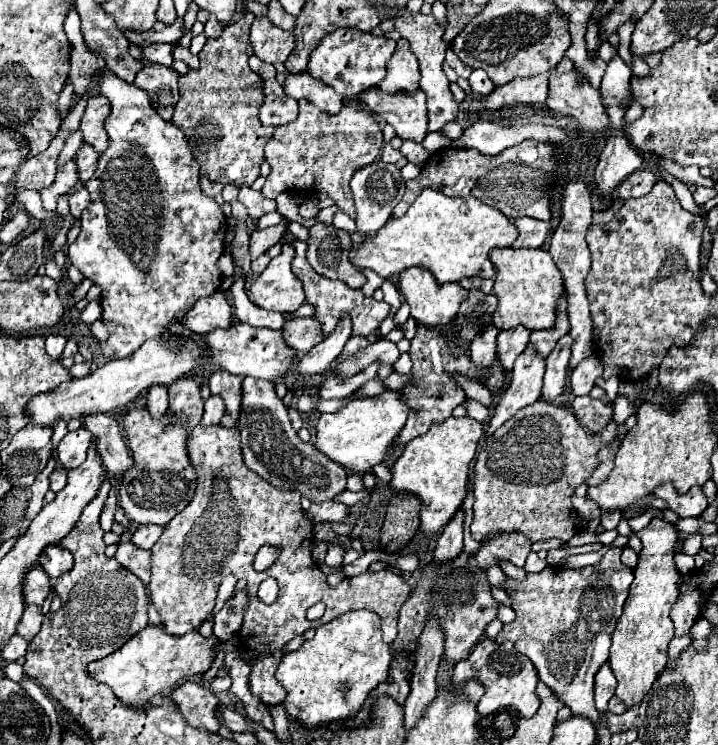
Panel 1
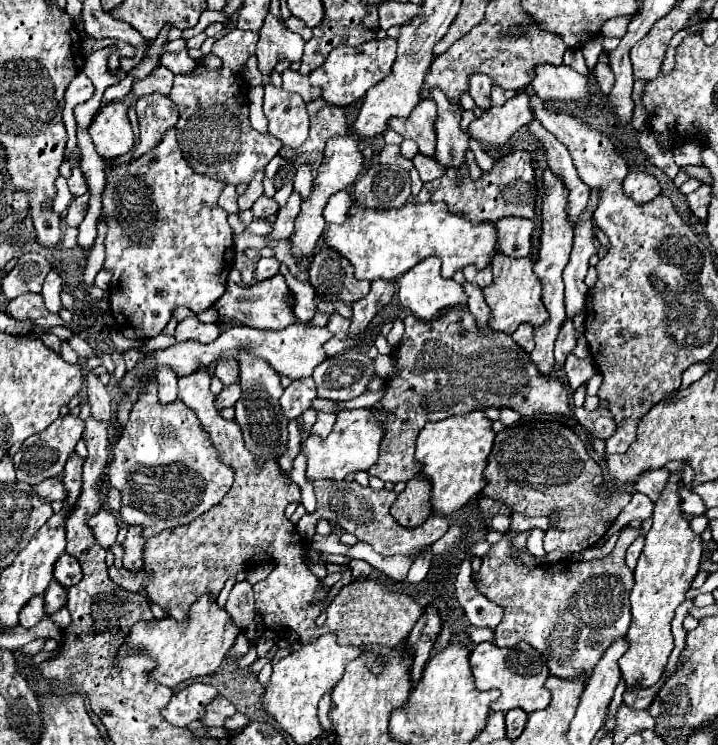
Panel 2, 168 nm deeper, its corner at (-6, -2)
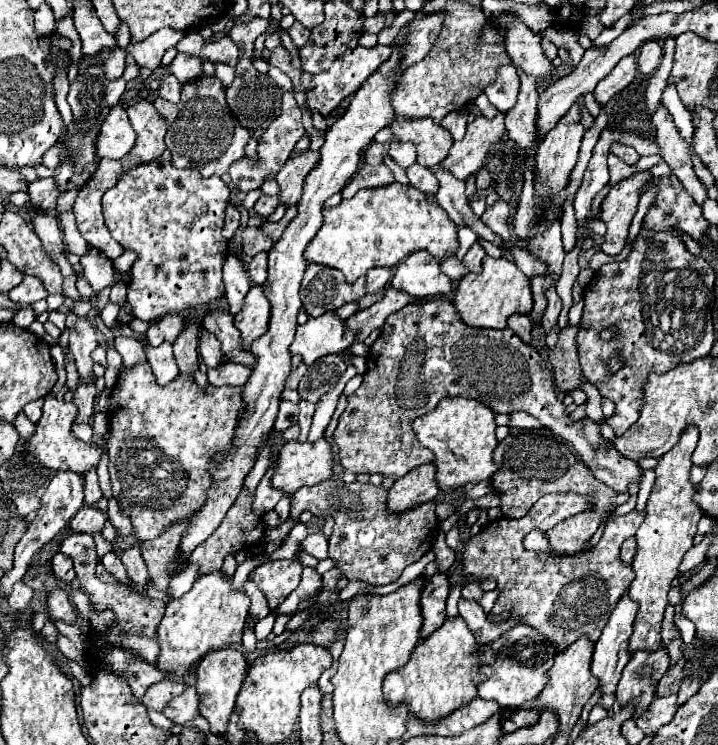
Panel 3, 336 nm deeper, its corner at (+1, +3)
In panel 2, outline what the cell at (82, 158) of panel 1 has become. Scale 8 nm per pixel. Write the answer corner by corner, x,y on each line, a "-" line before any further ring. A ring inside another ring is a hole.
73,166
73,174
71,174
71,178
67,182
69,182
69,190
71,190
73,196
81,196
81,194
85,194
89,190
87,180
85,180
79,166

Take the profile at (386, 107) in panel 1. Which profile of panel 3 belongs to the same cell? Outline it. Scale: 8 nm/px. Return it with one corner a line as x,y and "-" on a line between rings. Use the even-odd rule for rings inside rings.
404,119
402,123
392,123
390,129
400,141
418,145
418,163
424,167
440,165
454,143
452,135
444,127
430,123
430,119

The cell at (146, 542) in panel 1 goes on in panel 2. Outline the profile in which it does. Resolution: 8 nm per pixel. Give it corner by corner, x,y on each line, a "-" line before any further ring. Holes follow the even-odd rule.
129,526
129,534
125,538
125,558
123,558
123,564
129,570
143,568
145,542
147,542
147,538
143,536
143,528
141,526

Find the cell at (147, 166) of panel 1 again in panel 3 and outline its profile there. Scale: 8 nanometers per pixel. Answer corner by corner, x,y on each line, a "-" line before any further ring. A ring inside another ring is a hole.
166,149
162,157
146,167
134,167
120,177
120,181
104,193
102,207
106,217
106,227
112,237
124,249
136,249
138,261
132,267
132,281
128,285
128,303
136,319
152,321
166,313
180,313
184,309
202,309
212,299
224,295
222,263
228,255
226,239
222,237
224,211
228,207
228,185
212,175
210,179
198,175
194,169
178,169
170,161
170,151

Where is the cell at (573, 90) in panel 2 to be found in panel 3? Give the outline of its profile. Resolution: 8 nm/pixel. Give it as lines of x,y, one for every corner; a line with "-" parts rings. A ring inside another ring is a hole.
514,17
506,33
506,53
512,63
520,65
528,75
552,75
552,61
544,57
538,37
540,35
532,33
518,17

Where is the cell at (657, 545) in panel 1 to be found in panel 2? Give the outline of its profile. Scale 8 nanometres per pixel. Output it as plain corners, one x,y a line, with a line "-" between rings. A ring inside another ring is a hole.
681,472
669,478
665,492
655,502
653,526
645,536
645,548
639,556
639,564
635,568
635,586
631,590
631,628
625,636
629,642
627,652
619,660
621,678
627,684
627,690
633,692
637,688
649,688
659,682
665,672
667,658
673,650
671,636
671,620
677,606
685,600
687,590
695,574
699,572
701,560
701,536
695,534
689,522
683,518
677,496
677,482
681,480

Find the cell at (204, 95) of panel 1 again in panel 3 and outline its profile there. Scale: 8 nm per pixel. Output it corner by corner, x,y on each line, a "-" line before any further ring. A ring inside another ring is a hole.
206,77
200,83
184,83
182,99
176,105
162,97
154,101
156,111
166,123
170,123
164,141
172,153
174,167
196,169
202,177
212,177
228,173
230,165
244,157
244,147
250,139
250,133
246,133
234,115
230,115
224,95
222,81
216,77

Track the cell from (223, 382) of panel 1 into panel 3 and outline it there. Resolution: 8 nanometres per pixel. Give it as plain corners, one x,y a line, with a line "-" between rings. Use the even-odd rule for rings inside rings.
204,329
202,335
200,335
198,351
200,351
200,357
202,357
202,361
206,363
208,369
214,369
214,367
218,367
218,365
222,363
220,343
218,343
218,339
216,339
212,333
208,333
206,329

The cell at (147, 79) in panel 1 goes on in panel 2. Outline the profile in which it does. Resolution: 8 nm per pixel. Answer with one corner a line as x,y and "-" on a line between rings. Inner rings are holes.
159,92
141,96
135,105
140,129
140,144
133,153
132,160
149,152
167,128
177,124
179,112
169,96

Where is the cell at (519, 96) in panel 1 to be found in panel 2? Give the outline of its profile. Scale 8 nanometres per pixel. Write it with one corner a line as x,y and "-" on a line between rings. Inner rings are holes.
517,92
503,106
491,106
469,126
469,134
481,148
501,148
521,126
533,120
533,108
527,92

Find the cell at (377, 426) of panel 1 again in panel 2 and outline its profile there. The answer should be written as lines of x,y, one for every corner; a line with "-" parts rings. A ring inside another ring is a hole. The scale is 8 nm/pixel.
357,408
357,410
341,410
337,414
337,422
327,438
317,434
309,434
303,444
307,454
307,476
313,480
329,478
329,480
343,480
351,472
369,470
379,460
379,444
387,432
385,422
393,414
385,408

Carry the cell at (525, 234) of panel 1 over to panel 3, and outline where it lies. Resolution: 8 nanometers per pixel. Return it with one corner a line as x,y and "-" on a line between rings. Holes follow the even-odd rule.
498,199
494,205
486,207
486,211
480,217
496,235
502,235
502,239
512,239
512,227
510,227
510,207

